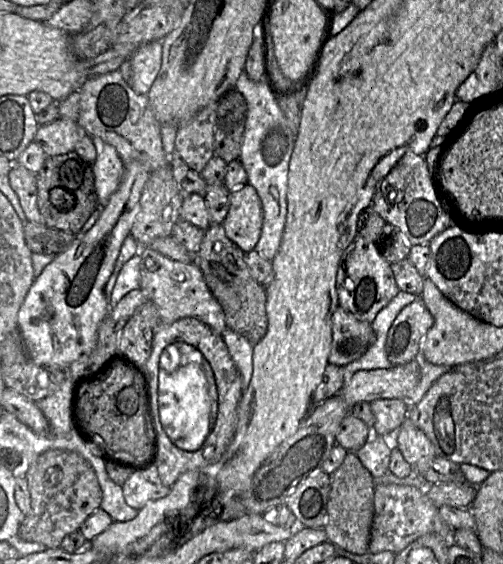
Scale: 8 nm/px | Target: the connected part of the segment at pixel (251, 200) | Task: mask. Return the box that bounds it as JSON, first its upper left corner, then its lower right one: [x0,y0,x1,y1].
[222,184,263,253]

